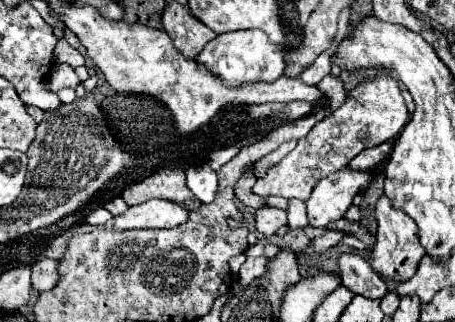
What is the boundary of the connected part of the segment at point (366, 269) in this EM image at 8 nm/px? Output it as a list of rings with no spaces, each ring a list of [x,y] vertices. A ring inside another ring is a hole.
[[[357,251],[341,253],[337,265],[339,265],[339,275],[343,279],[343,285],[355,295],[381,299],[389,291],[387,283],[381,281],[381,277],[371,269],[369,261]]]

